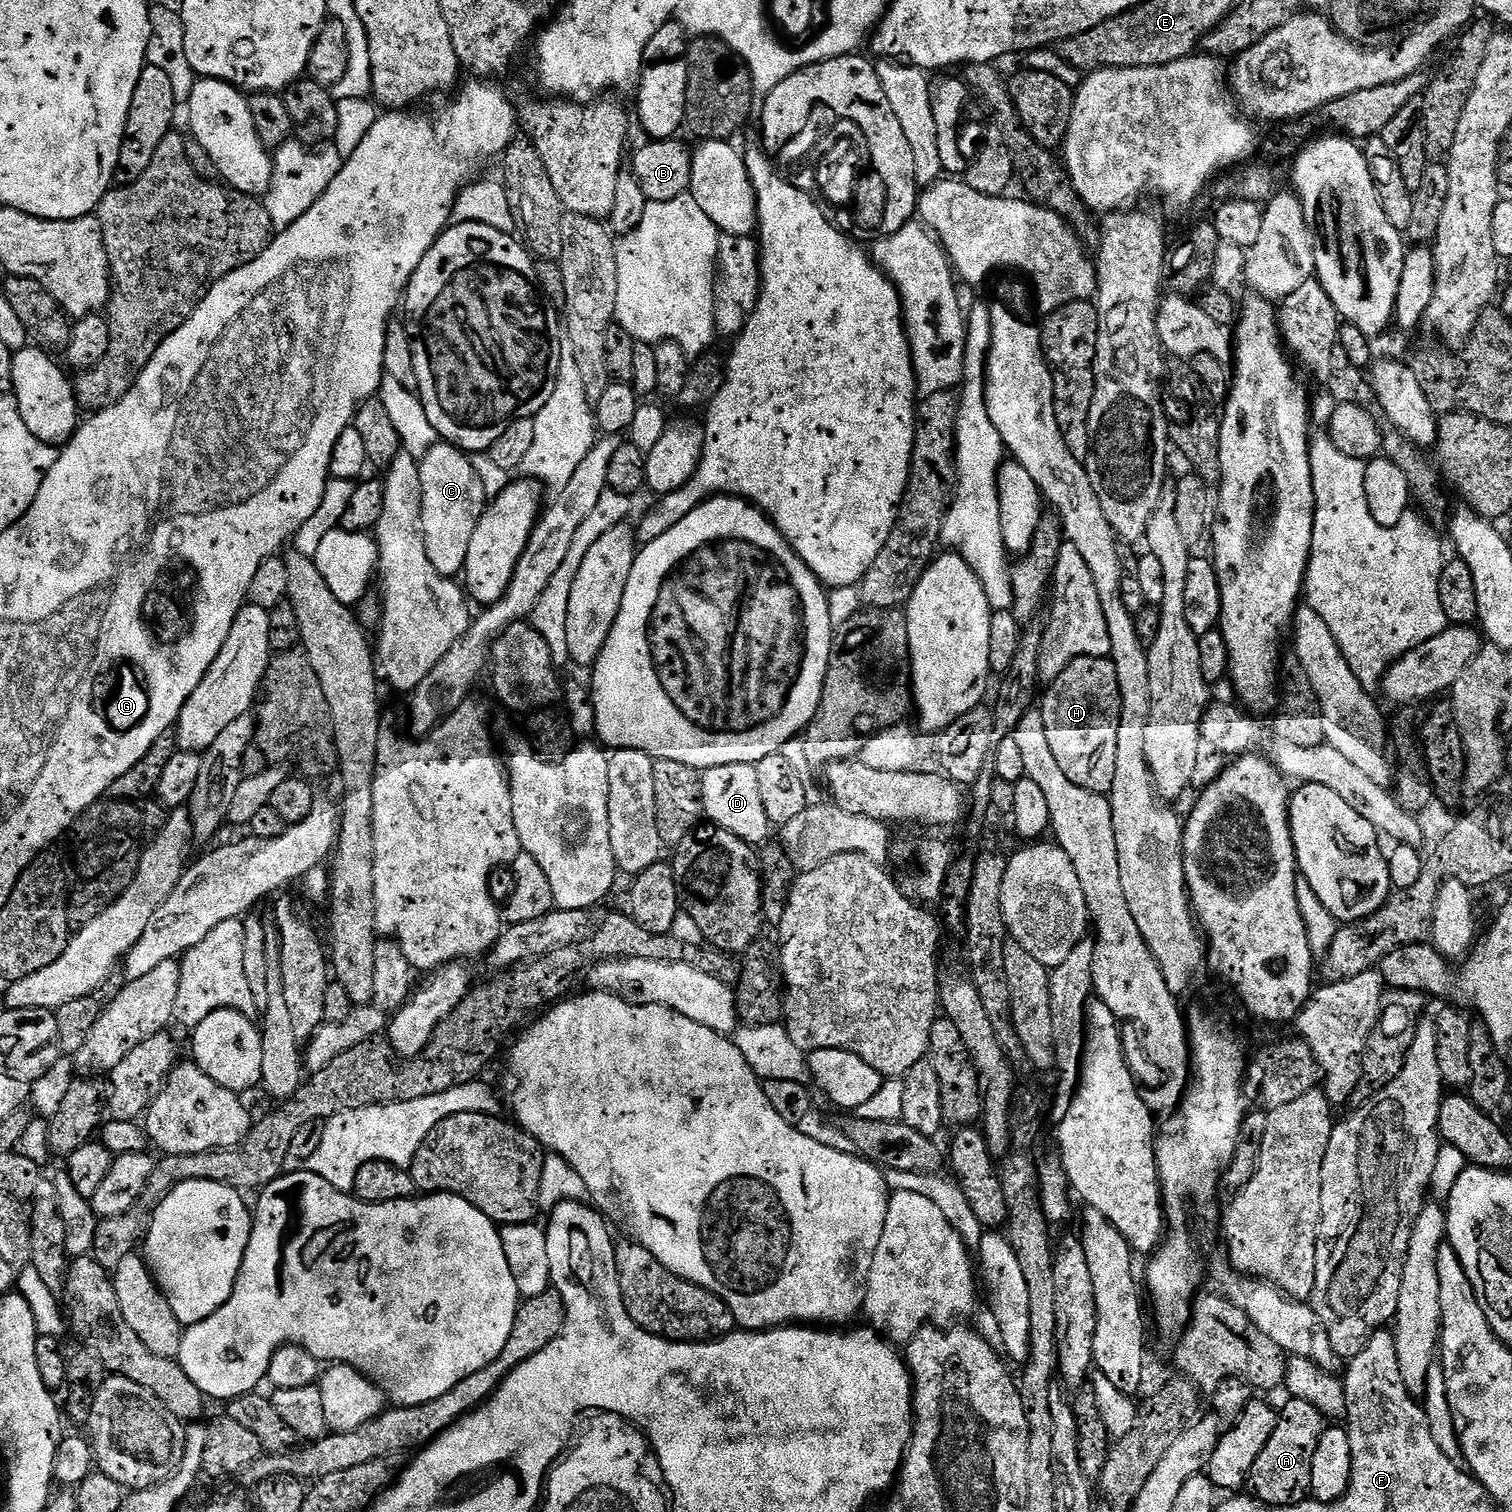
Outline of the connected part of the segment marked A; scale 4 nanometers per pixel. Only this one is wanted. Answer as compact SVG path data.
M1291 1398L1285 1401L1284 1409L1279 1409L1274 1434L1270 1434L1270 1442L1266 1442L1248 1475L1251 1495L1270 1506L1299 1504L1309 1495L1310 1466L1314 1462L1314 1450L1318 1450L1318 1438L1322 1438L1326 1427L1325 1416L1310 1402Z

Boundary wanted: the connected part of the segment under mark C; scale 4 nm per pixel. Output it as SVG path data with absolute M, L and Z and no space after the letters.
M438 442L419 461L419 465L426 554L438 574L459 577L470 550L470 538L474 538L474 526L478 526L486 507L484 484L476 473L475 463L455 444Z

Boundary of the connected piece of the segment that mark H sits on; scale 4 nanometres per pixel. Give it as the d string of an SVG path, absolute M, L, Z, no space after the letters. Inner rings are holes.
M1083 656L1074 662L1070 662L1070 666L1066 666L1066 670L1062 670L1062 674L1058 674L1058 678L1052 684L1047 685L1046 691L1043 693L1042 703L1038 710L1042 714L1042 722L1046 722L1046 742L1050 742L1050 750L1054 750L1054 758L1058 761L1058 766L1062 766L1062 774L1066 774L1066 778L1070 778L1070 782L1074 782L1074 786L1082 786L1082 790L1090 790L1091 792L1099 792L1101 794L1111 793L1114 786L1114 761L1118 754L1118 722L1120 721L1120 691L1118 690L1118 674L1114 670L1111 659L1103 656Z

